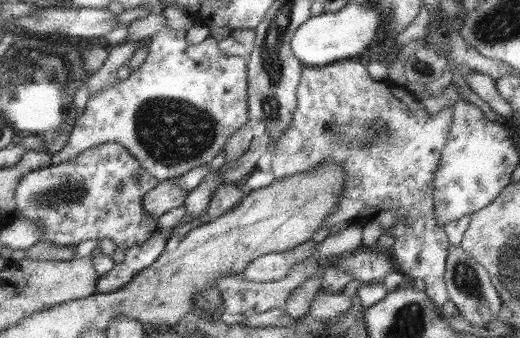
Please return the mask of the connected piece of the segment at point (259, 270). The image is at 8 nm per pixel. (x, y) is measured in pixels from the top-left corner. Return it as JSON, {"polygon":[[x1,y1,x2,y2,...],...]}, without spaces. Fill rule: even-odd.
{"polygon":[[308,239,305,243,294,246,290,251,270,253,251,261,241,272,248,282,269,283,280,280,289,270,304,258,314,253,316,243]]}

